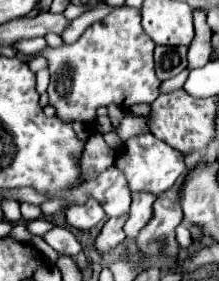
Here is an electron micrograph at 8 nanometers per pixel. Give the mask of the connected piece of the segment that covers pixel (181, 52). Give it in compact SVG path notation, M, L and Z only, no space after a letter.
M155 46L155 72L159 80L177 76L187 68L187 46Z

